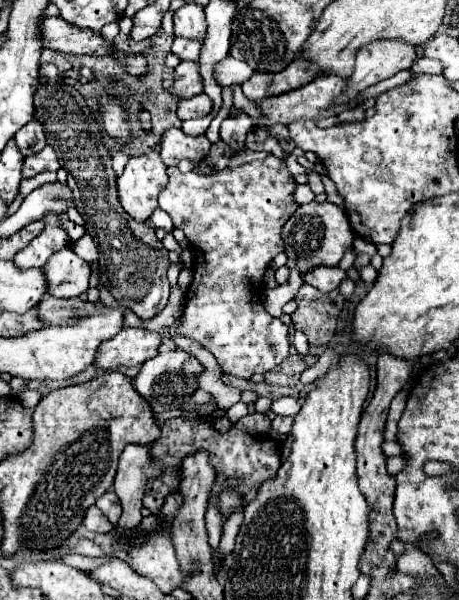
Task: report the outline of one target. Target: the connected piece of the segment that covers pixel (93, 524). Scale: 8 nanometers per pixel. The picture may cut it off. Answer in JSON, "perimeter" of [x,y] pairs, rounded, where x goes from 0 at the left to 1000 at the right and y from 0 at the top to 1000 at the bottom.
{"perimeter":[[[203,842],[190,848],[185,862],[181,862],[181,875],[194,882],[194,885],[211,885],[211,888],[233,888],[242,885],[242,872],[229,865],[229,858]]]}

